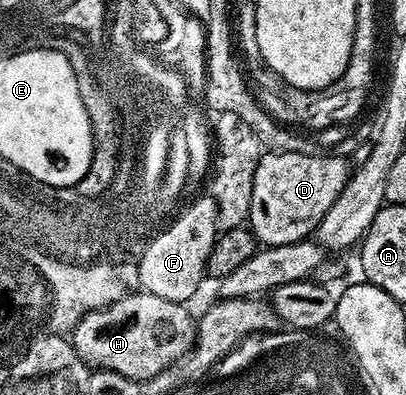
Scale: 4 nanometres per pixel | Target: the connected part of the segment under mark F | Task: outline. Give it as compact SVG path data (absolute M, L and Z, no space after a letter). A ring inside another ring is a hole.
M203 195L196 201L194 198L178 210L175 218L176 221L174 219L168 224L163 237L151 246L143 259L143 282L138 284L138 288L161 299L187 303L205 282L209 251L213 251L213 243L220 232L215 200L210 195Z

